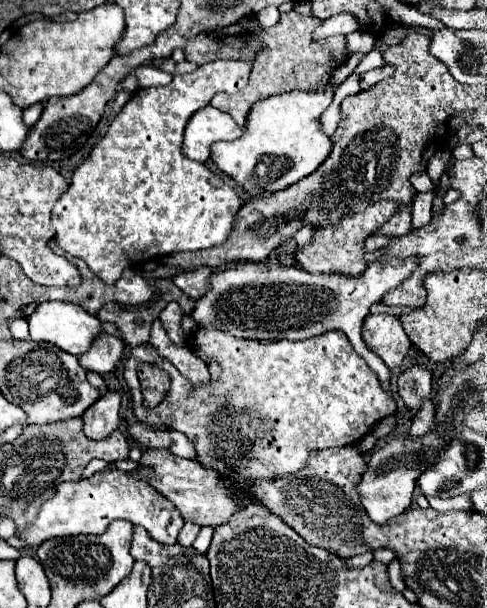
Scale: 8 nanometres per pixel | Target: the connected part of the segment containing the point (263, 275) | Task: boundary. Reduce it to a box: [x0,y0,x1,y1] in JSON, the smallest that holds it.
[192,258,418,392]

